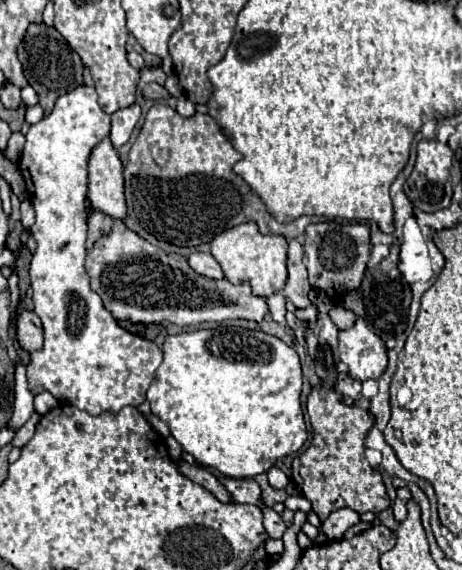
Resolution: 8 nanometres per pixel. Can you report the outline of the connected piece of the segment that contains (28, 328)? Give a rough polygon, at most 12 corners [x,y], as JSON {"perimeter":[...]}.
{"perimeter":[[20,312],[16,338],[26,352],[42,348],[42,322]]}

